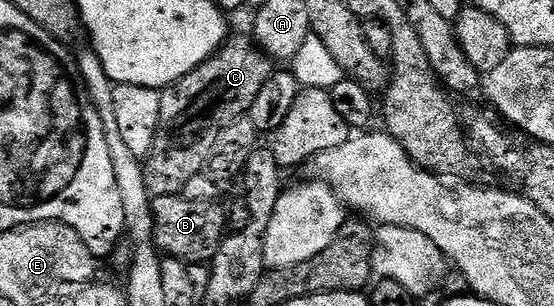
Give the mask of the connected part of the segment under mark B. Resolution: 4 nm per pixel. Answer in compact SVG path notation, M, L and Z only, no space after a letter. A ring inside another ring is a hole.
M166 195L153 197L152 218L154 219L154 235L161 254L177 257L193 263L208 263L216 256L218 247L224 241L228 229L228 214L219 200L206 203L194 203L183 195Z

